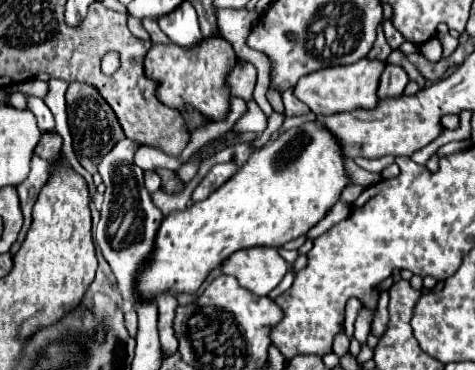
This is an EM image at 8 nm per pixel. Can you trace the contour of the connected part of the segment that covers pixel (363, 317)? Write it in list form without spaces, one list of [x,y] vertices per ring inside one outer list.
[[[368,306],[360,308],[360,312],[358,312],[358,316],[356,316],[354,336],[358,338],[360,344],[366,342],[366,336],[368,336],[368,332],[370,332],[370,324],[372,324],[372,316],[374,316],[374,310],[368,308]]]

